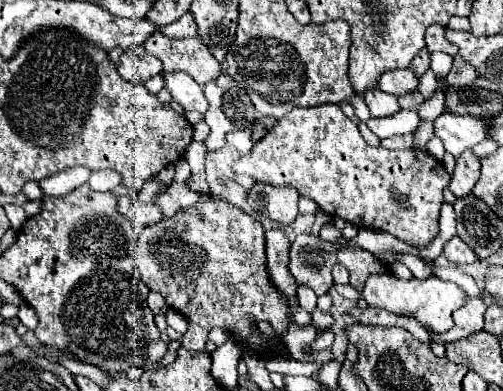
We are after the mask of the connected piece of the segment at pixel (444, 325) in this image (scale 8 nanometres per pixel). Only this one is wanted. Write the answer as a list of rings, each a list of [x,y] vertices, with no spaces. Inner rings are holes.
[[[369,276],[363,288],[363,298],[369,306],[383,308],[387,312],[399,314],[399,316],[413,316],[419,320],[423,328],[429,328],[433,334],[443,334],[453,328],[453,310],[465,306],[467,294],[453,282],[445,282],[439,278],[427,278],[427,280],[399,280],[395,276]]]

